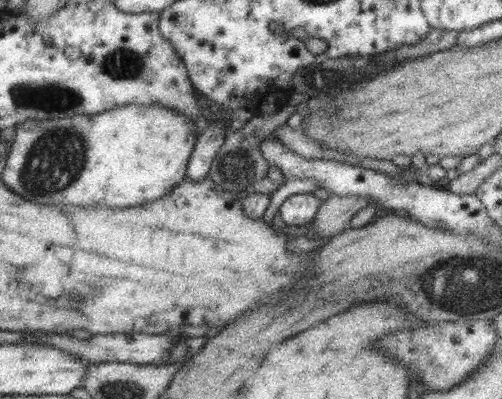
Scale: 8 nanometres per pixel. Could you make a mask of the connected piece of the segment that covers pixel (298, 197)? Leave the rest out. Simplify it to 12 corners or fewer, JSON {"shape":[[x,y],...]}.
{"shape":[[312,193],[283,200],[277,211],[287,226],[305,226],[322,200]]}

